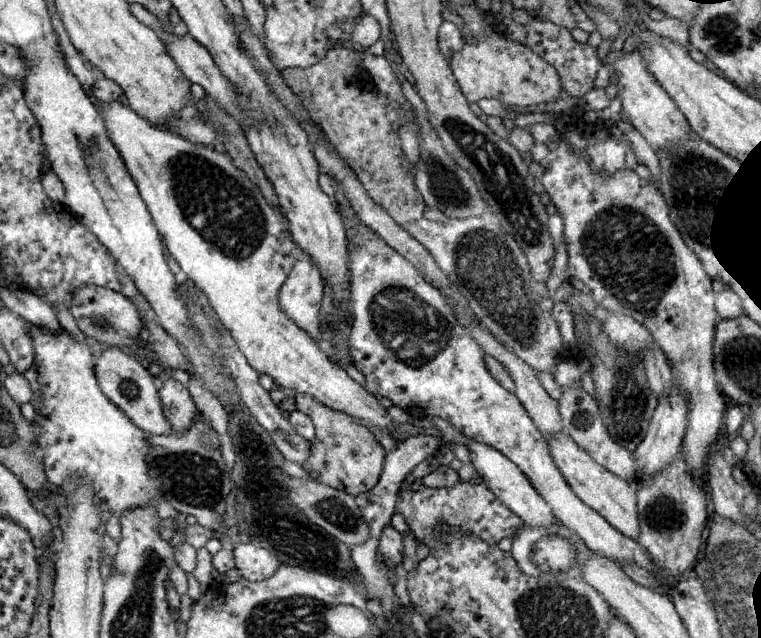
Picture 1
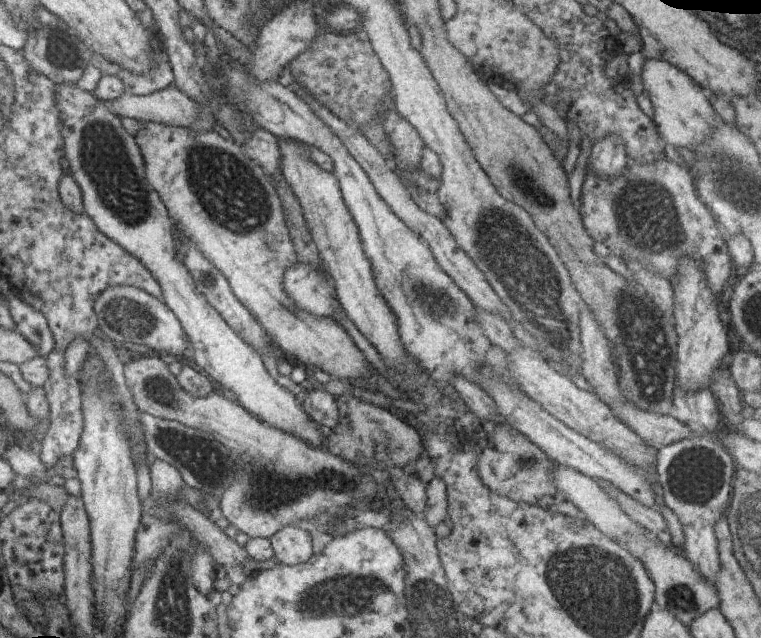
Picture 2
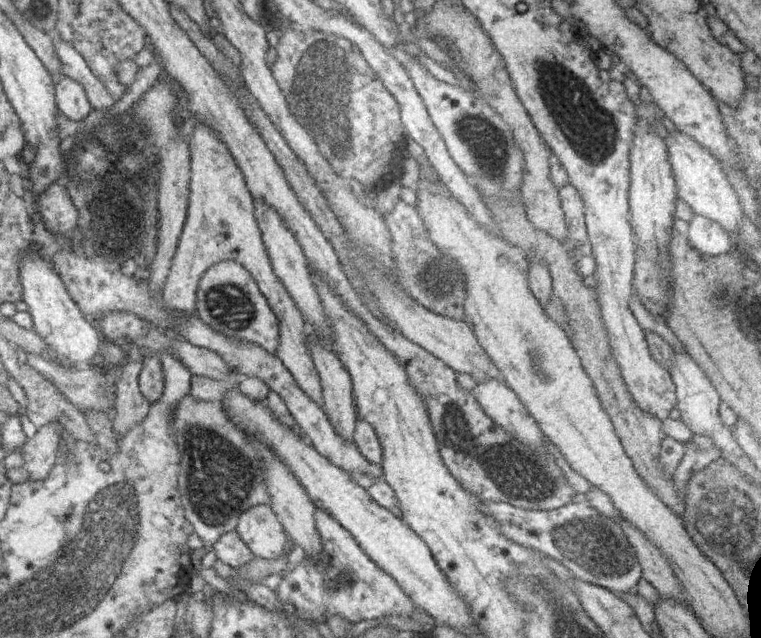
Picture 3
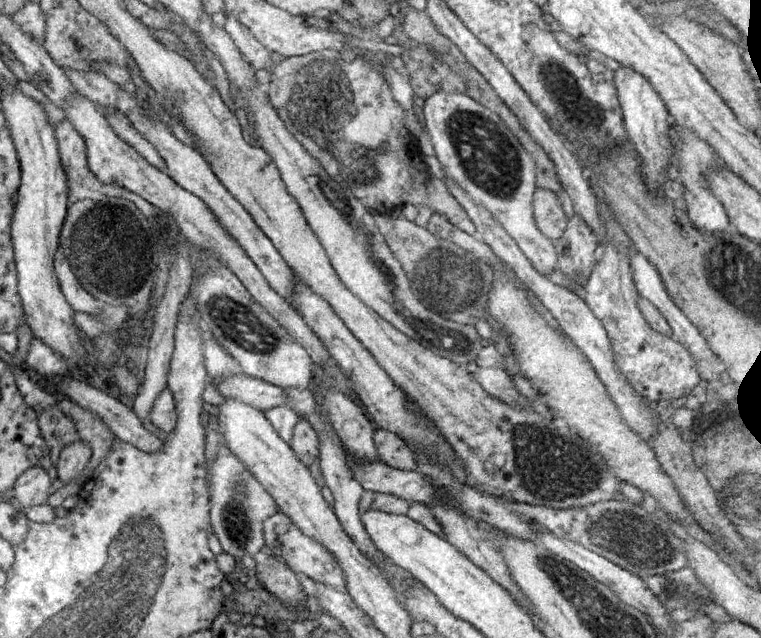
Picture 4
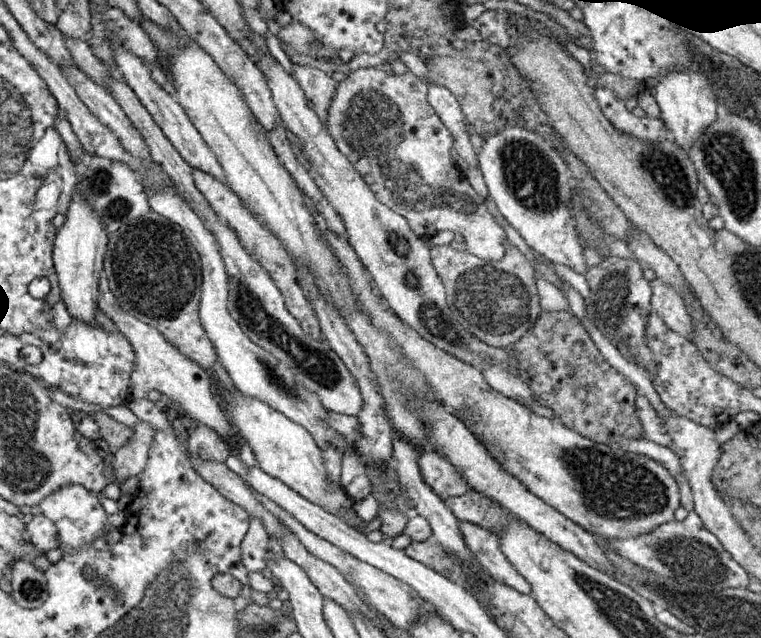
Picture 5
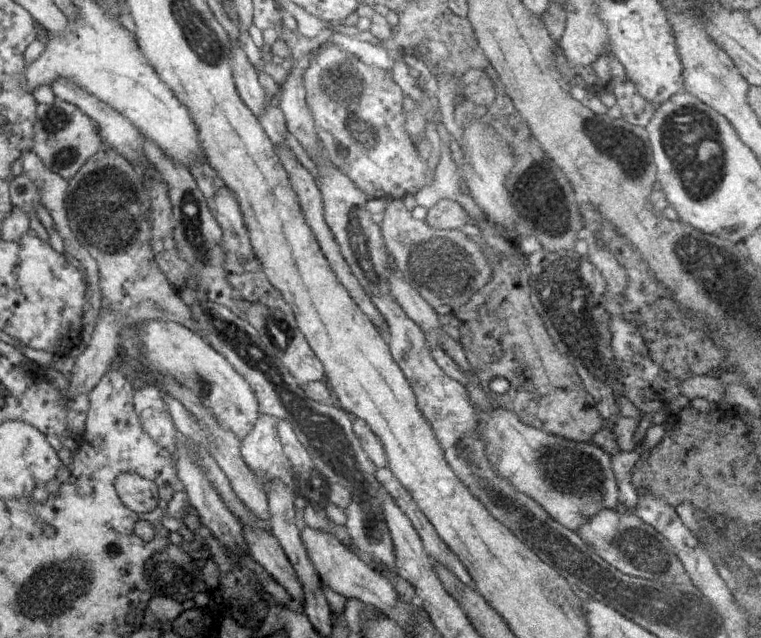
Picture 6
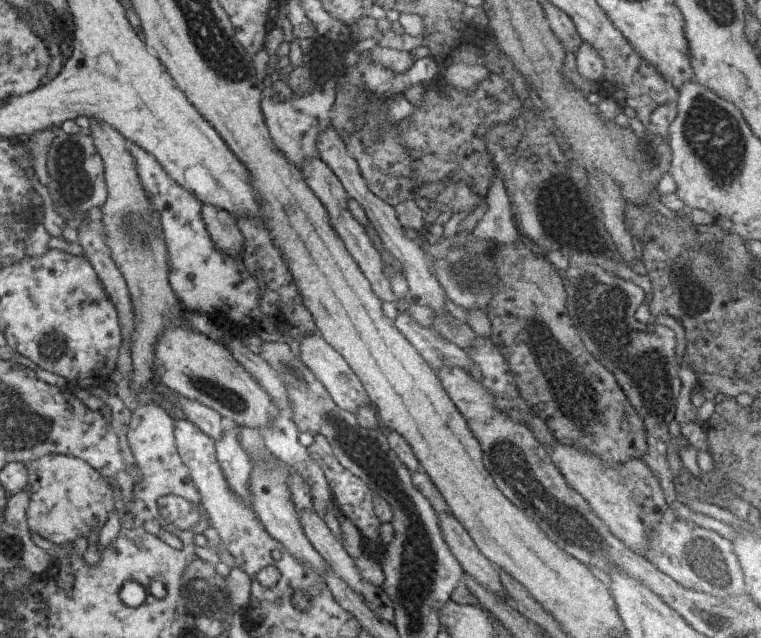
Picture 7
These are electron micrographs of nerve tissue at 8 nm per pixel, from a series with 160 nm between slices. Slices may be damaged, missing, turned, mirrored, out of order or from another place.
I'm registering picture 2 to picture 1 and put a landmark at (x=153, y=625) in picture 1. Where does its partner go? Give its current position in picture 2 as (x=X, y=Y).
(x=187, y=613)

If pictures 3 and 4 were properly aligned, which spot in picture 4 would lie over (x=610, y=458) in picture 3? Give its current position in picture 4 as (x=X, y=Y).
(x=632, y=448)

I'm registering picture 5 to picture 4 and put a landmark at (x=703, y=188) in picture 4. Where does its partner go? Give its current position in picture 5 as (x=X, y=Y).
(x=748, y=211)

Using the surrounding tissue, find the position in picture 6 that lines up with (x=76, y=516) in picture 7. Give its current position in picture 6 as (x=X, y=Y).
(x=35, y=489)

